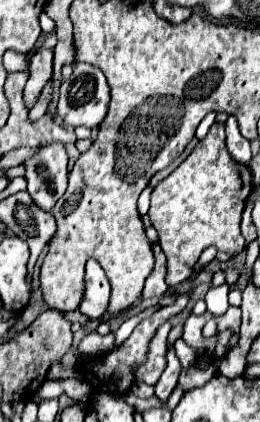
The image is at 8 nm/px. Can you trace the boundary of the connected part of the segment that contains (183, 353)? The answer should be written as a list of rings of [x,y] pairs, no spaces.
[[[179,338],[175,344],[174,348],[176,355],[180,360],[183,369],[191,367],[196,358],[196,352],[190,346],[188,346],[182,338]]]

